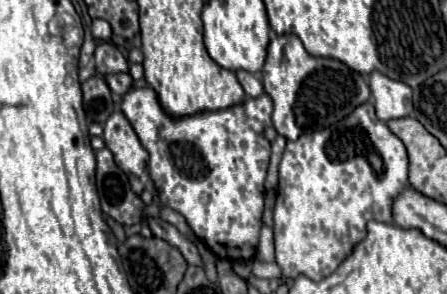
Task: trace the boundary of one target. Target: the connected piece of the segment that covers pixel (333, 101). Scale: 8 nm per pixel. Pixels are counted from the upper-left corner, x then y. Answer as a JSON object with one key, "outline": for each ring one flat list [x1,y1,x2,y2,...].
{"outline":[[295,34,275,36,269,42,261,80,265,92,273,100,273,126,277,134,287,140,297,140,303,134,329,128,371,98,369,84,361,74,339,60,309,56]]}

